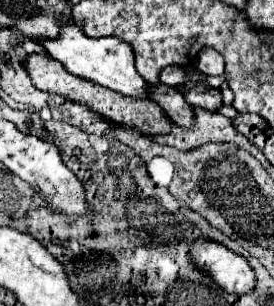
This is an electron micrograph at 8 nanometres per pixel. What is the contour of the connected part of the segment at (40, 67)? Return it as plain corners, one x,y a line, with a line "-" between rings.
28,55
26,57
26,63
24,63
32,83
36,89
44,91
44,93
54,93
54,95
62,95
74,103
80,103
80,105
86,105
88,109
96,111
98,115
102,115
104,119
116,123
116,125
124,125
124,127
132,127
136,131
140,131
142,135
148,135
148,137
156,137
156,135
164,135
168,133
168,129
172,129
172,119
154,103
154,101
136,101
132,97
126,97
126,95
120,95
120,93
114,93
112,89
102,89
86,79
80,79
80,77
72,77
72,73
68,73
64,69
64,65
60,65
58,61
54,61
52,57
48,55

